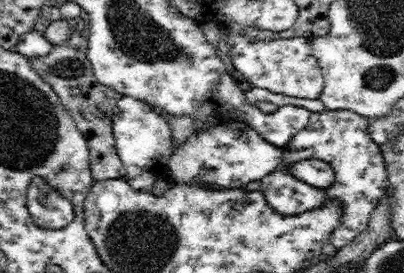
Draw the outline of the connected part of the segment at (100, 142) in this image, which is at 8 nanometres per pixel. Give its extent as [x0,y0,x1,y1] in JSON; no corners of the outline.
[30,30,126,181]

